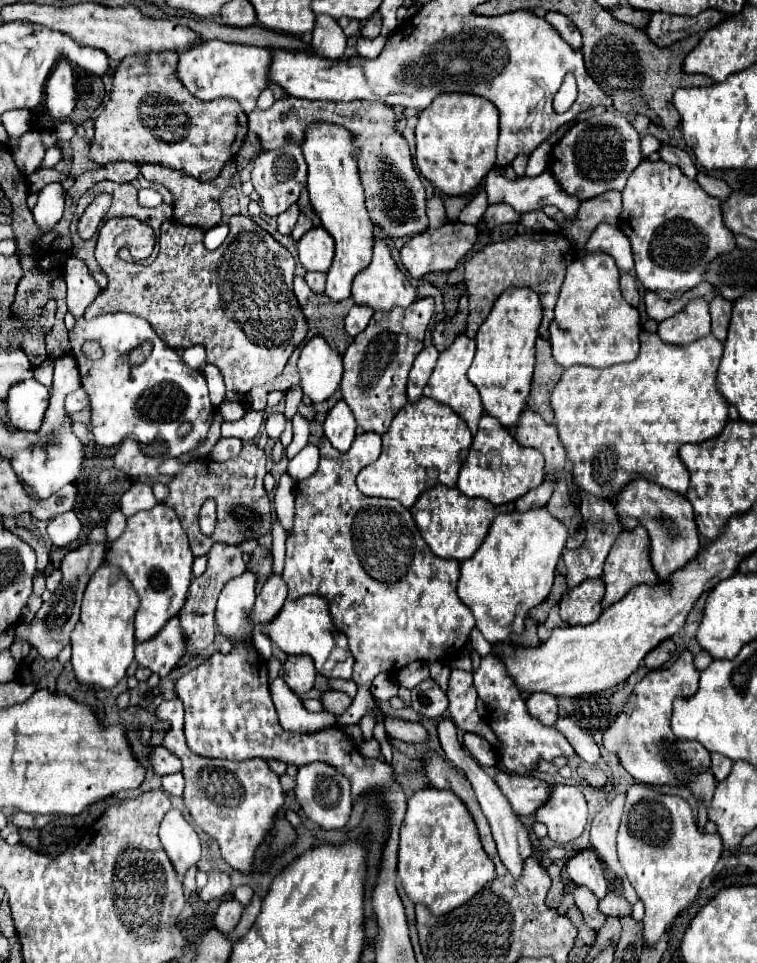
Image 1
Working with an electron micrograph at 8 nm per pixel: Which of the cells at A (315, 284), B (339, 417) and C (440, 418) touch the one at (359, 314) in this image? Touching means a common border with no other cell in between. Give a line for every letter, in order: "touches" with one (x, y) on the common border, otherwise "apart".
A: apart
B: apart
C: apart

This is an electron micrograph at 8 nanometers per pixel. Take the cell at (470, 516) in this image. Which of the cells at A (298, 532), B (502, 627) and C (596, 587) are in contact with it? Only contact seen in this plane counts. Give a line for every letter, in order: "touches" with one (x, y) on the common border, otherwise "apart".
A: touches (432, 552)
B: touches (486, 534)
C: apart

